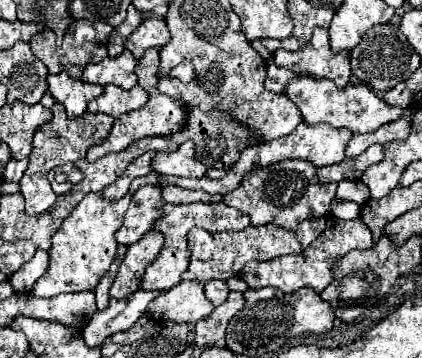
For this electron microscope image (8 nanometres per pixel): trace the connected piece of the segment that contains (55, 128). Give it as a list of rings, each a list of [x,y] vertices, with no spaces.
[[[59,102],[53,104],[51,112],[53,112],[53,120],[47,122],[47,124],[43,124],[41,128],[37,128],[37,132],[33,136],[33,150],[29,154],[29,166],[27,166],[25,174],[23,174],[23,178],[19,180],[21,194],[25,198],[25,212],[29,216],[35,216],[35,214],[45,212],[49,206],[53,206],[53,202],[57,198],[57,194],[53,192],[53,188],[51,188],[51,184],[47,180],[47,172],[51,168],[59,166],[59,164],[85,158],[89,146],[101,144],[109,136],[111,126],[113,126],[113,118],[107,116],[107,114],[91,114],[91,112],[85,112],[83,116],[67,118],[65,108]]]

